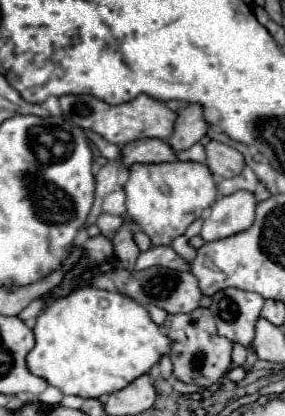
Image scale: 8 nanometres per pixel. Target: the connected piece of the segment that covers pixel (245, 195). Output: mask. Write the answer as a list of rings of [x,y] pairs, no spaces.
[[[238,190],[216,200],[210,208],[208,218],[204,220],[200,236],[204,238],[204,242],[214,242],[248,230],[248,226],[252,226],[254,222],[254,208],[254,194],[246,190]]]

